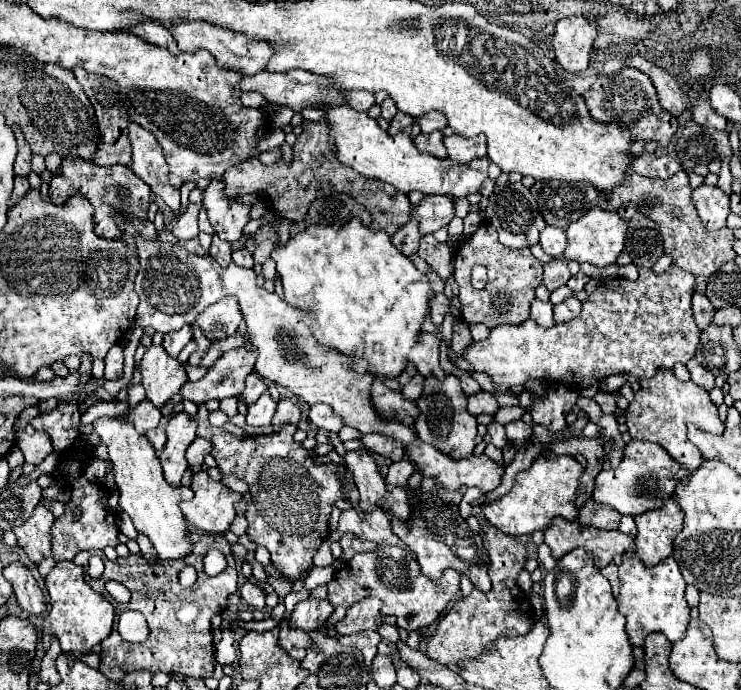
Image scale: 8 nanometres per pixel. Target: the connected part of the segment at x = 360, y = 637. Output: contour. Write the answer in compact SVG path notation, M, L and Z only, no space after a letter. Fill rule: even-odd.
M364 631L364 633L354 633L354 635L338 635L336 632L335 636L342 645L352 645L352 647L360 649L366 659L366 665L370 669L372 659L376 657L376 645L380 643L380 635L376 631Z

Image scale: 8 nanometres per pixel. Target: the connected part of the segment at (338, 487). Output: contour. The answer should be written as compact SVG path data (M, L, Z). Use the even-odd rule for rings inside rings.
M200 407L194 419L198 421L196 435L206 437L212 443L212 455L218 461L218 469L222 473L234 473L250 485L252 501L246 511L250 541L264 545L270 551L274 567L286 577L296 579L312 565L314 553L330 535L328 519L332 505L338 499L344 499L344 467L336 463L318 463L318 467L310 467L312 463L306 463L310 451L292 439L296 425L284 425L280 433L272 435L238 439L228 435L222 427L212 427L208 423L206 407Z

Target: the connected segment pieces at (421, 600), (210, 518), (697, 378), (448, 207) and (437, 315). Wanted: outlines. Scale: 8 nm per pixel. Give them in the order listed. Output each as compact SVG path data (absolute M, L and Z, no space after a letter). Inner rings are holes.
M384 545L374 553L358 553L342 565L342 569L336 571L332 581L328 583L328 601L332 605L342 605L348 609L364 597L378 597L384 603L384 615L394 615L398 619L398 627L416 631L440 619L444 609L458 597L458 591L458 571L448 569L444 571L444 577L440 581L432 581L422 575L418 561L412 559L408 551L394 545Z
M206 471L194 473L190 487L194 499L180 503L186 521L204 533L226 533L236 517L234 503L240 501L242 495L210 479Z
M692 359L686 367L688 367L688 371L690 371L690 375L692 375L692 381L694 381L696 385L704 387L706 391L710 391L710 389L714 387L714 375L712 375L712 371L704 369L696 359Z
M424 195L422 203L414 207L414 213L418 217L420 233L428 235L452 221L454 203L444 195Z
M440 293L440 295L434 297L434 303L430 305L430 319L432 319L432 323L436 327L440 327L446 315L452 315L452 311L450 311L450 299L444 293Z

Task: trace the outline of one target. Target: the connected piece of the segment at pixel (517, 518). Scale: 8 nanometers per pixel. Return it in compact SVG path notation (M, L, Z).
M540 455L530 469L516 475L514 489L488 505L482 505L484 517L498 531L506 535L530 535L536 529L546 529L554 517L564 517L568 521L576 521L578 509L574 505L574 493L578 487L578 479L582 475L582 465L574 461L570 455Z

